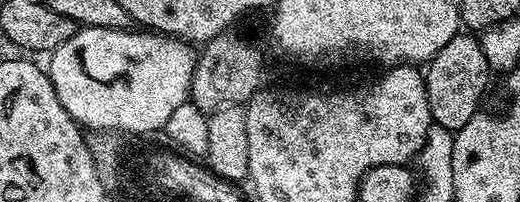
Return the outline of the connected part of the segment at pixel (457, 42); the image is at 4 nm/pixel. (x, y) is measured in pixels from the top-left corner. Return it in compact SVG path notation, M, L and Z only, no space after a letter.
M461 31L451 39L451 43L447 43L447 47L443 47L443 51L436 53L433 60L428 62L423 76L434 126L456 131L465 126L482 108L481 100L485 97L491 70L487 55L483 55L480 40L468 32Z

